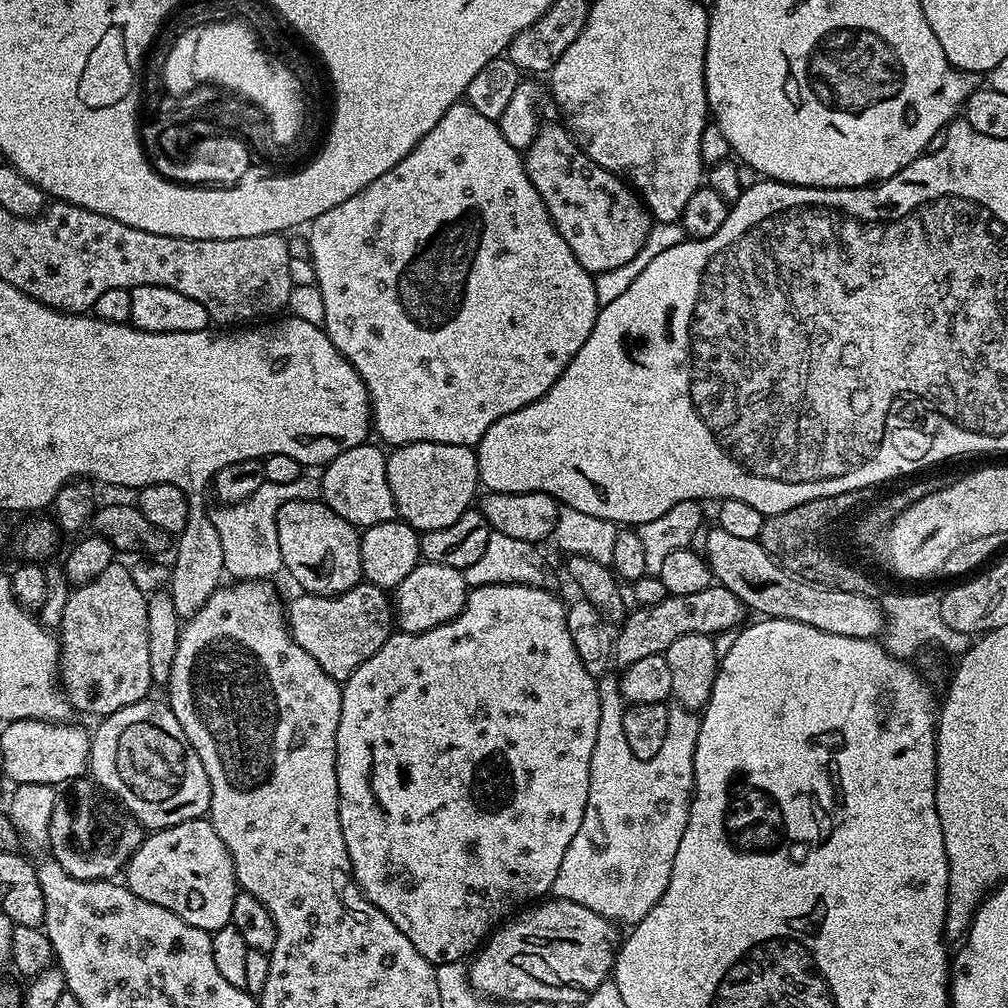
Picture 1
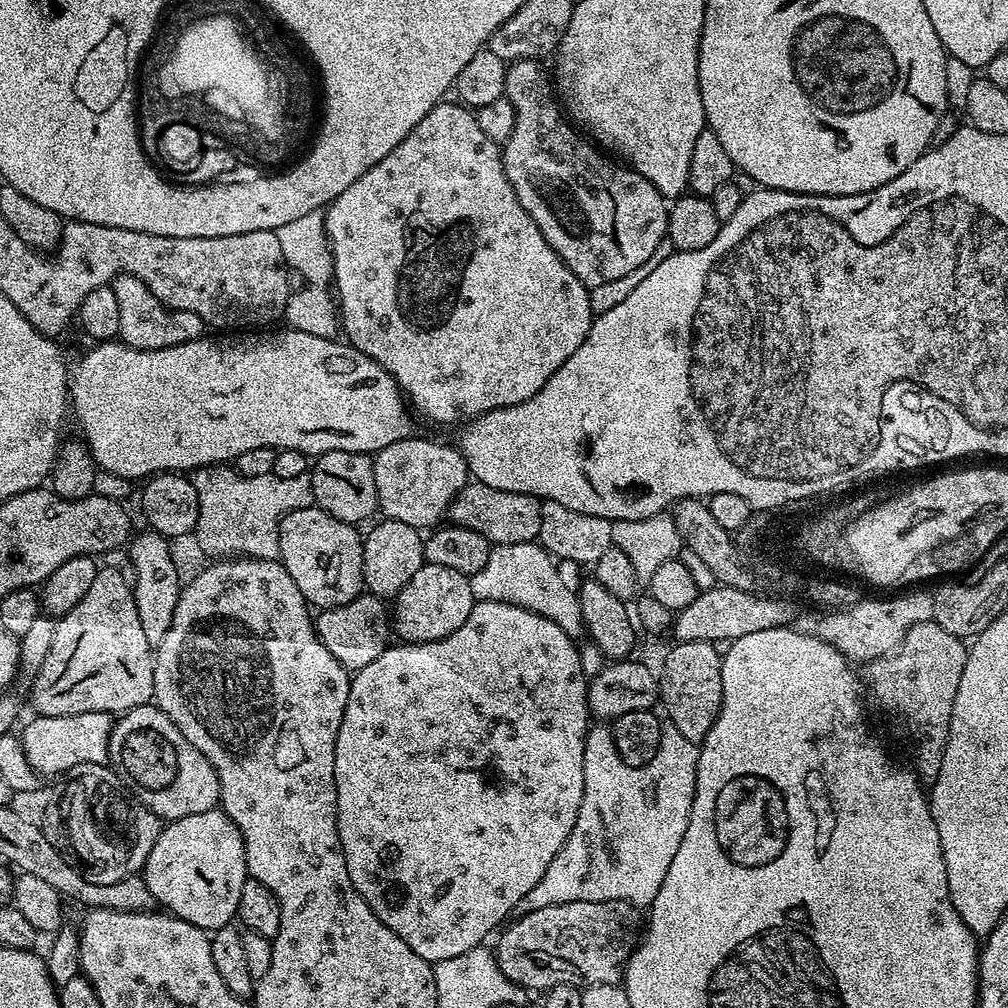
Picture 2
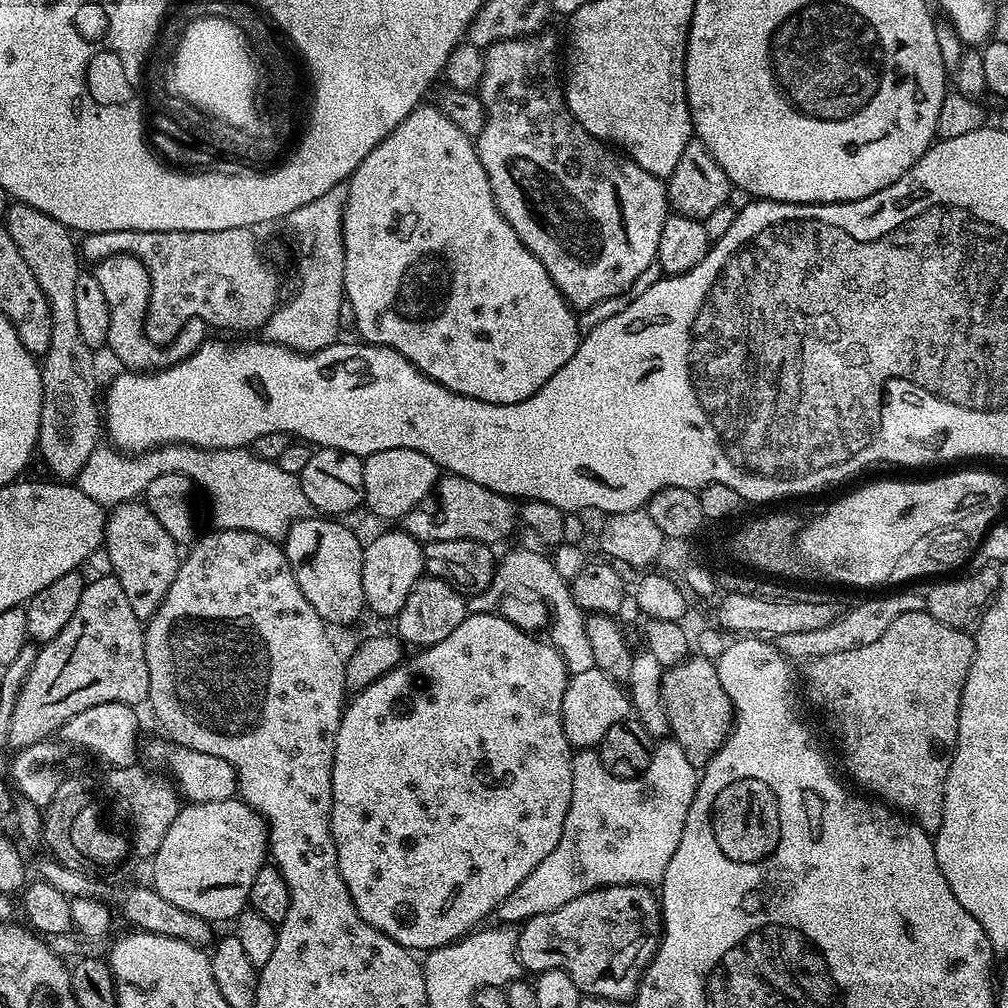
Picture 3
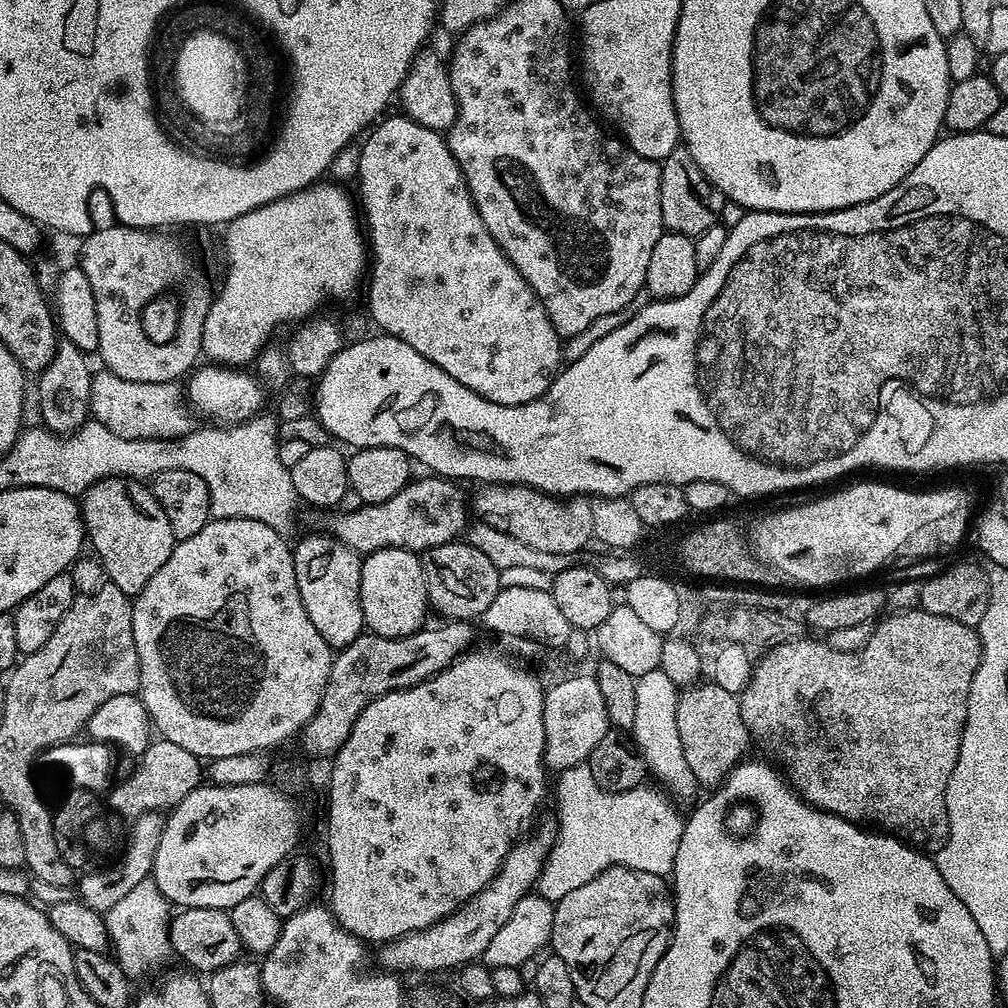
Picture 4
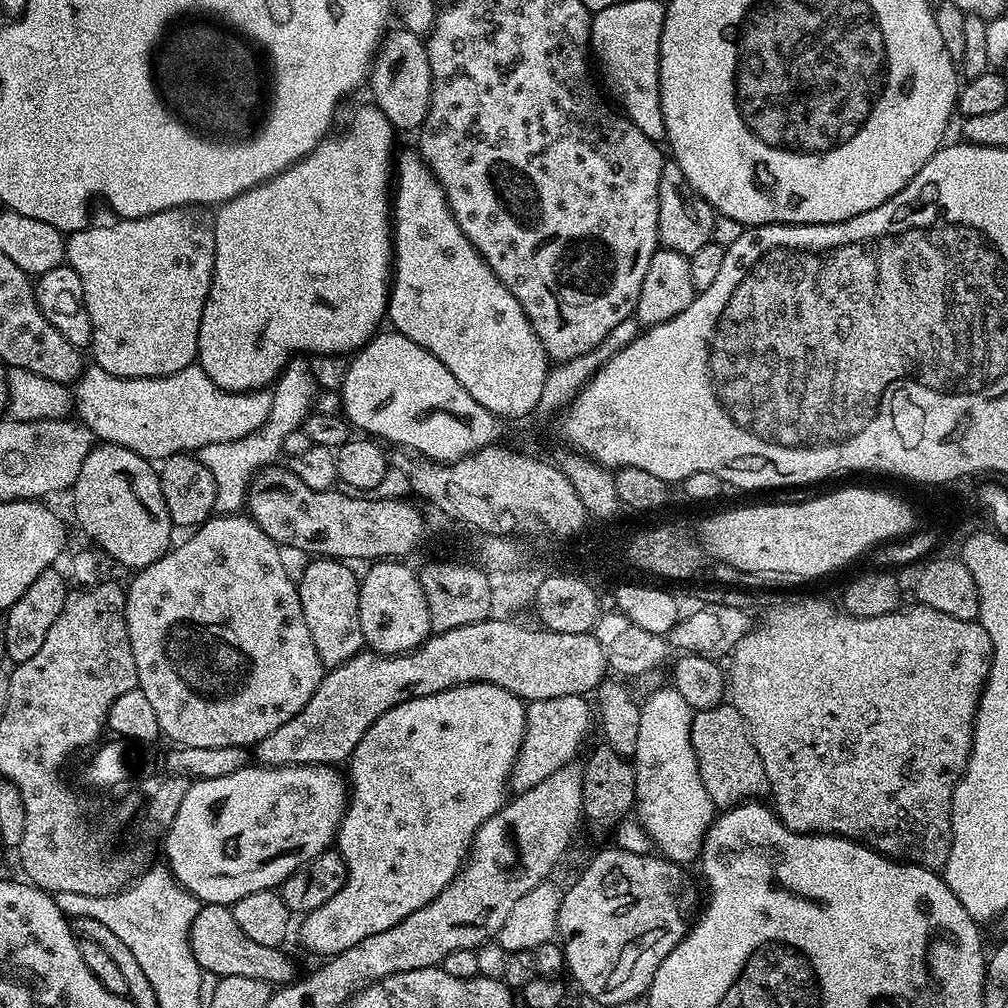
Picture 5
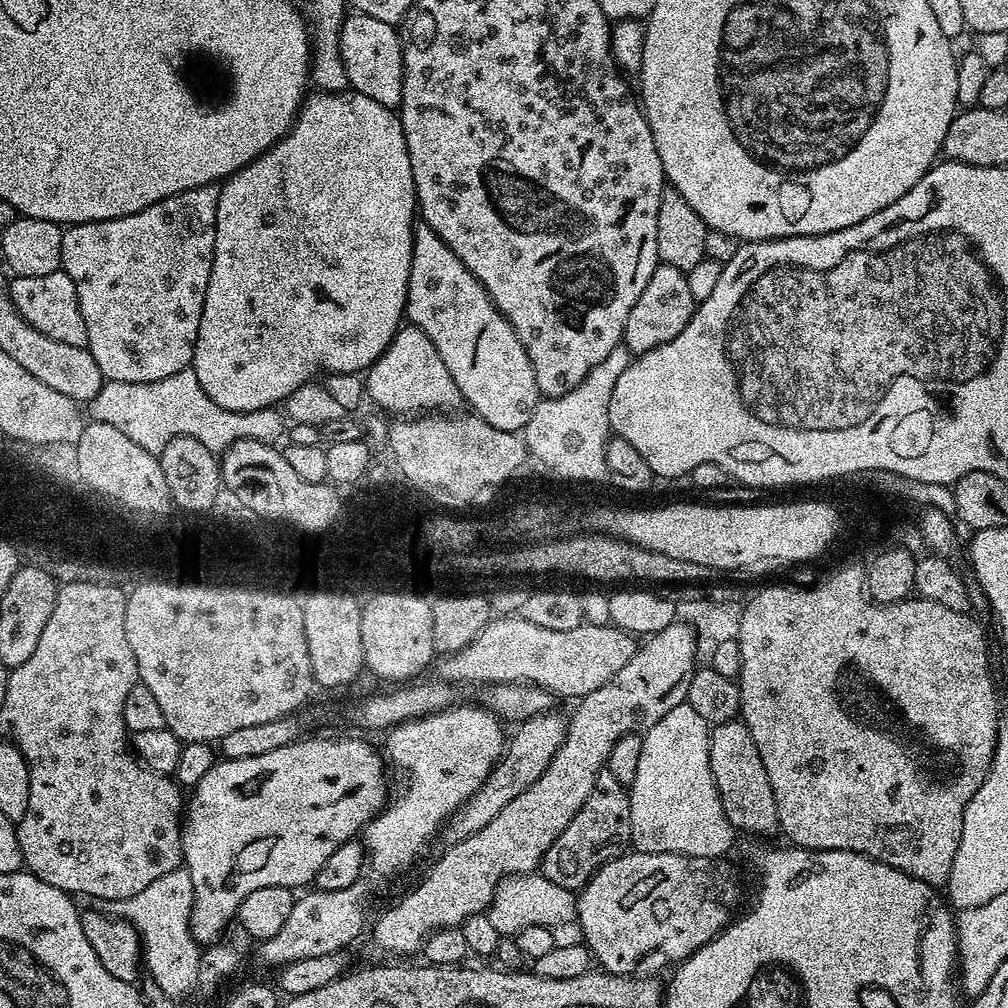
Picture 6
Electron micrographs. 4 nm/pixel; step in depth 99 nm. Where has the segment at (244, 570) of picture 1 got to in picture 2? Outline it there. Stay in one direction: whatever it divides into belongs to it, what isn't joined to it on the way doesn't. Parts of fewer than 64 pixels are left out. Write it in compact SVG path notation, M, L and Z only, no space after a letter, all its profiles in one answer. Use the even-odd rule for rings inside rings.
M232 466L197 468L190 479L200 495L200 548L212 558L253 556L274 560L280 554L280 523L288 512L310 508L314 504L312 481L307 475L298 478L244 476Z

